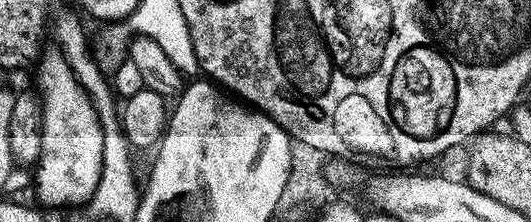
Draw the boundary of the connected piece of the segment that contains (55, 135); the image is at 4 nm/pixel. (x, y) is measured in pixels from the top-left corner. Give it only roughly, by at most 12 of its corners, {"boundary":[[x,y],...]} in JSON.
{"boundary":[[59,50],[36,74],[37,200],[91,203],[102,118]]}

